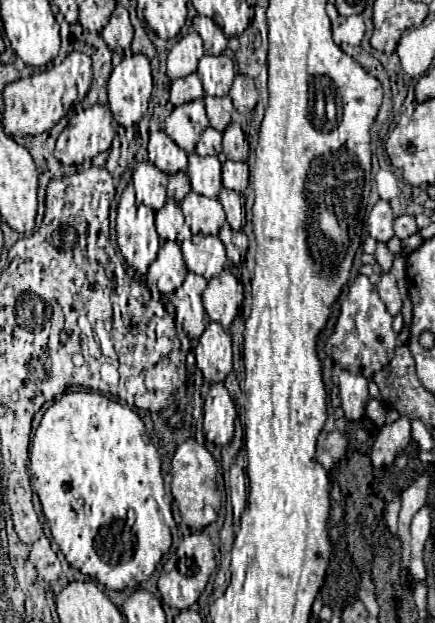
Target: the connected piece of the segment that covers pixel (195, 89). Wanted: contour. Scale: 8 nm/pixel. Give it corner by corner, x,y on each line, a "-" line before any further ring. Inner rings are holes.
196,72
184,76
184,78
178,78
172,82
172,88
170,88
170,102
174,106
180,106
184,102
190,102
190,100
198,100
204,96
204,90
200,86
200,78

